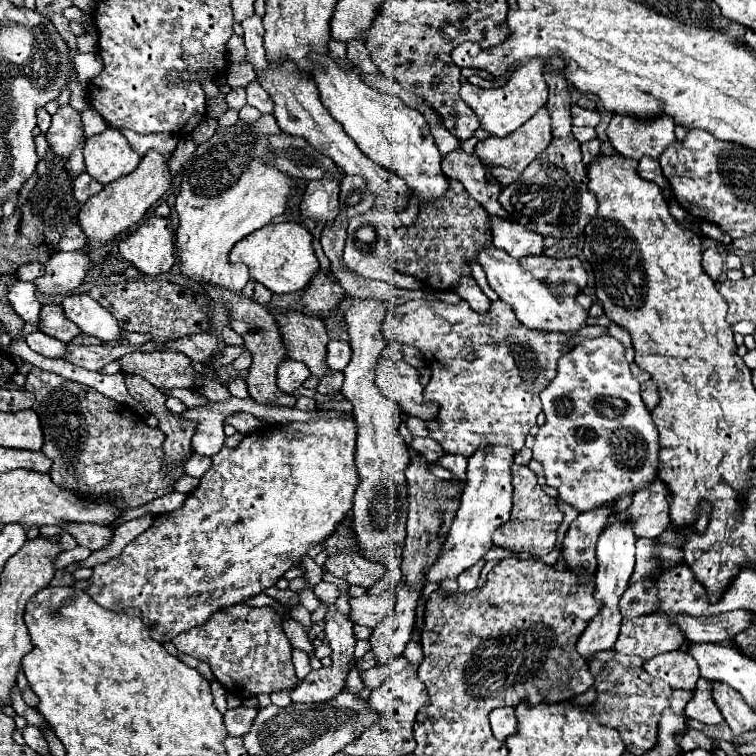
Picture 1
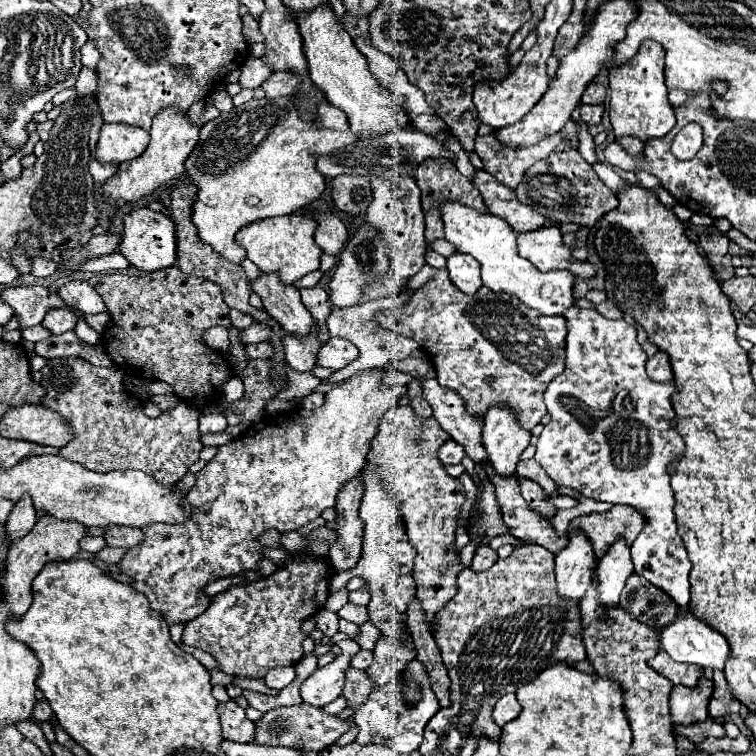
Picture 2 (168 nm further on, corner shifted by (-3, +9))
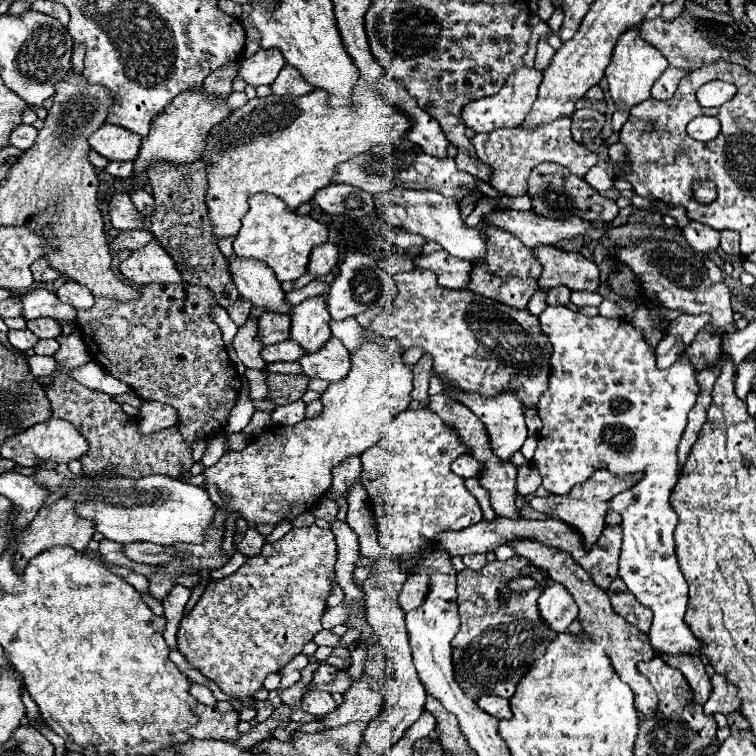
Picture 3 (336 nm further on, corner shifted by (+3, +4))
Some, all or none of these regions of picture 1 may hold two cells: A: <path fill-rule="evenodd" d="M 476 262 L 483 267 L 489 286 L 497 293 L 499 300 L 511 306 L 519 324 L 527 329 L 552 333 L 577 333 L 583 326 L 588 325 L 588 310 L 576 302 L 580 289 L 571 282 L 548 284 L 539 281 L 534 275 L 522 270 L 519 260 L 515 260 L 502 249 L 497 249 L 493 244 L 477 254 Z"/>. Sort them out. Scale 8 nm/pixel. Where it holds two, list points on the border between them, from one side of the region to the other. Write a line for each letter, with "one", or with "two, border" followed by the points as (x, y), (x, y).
A: one

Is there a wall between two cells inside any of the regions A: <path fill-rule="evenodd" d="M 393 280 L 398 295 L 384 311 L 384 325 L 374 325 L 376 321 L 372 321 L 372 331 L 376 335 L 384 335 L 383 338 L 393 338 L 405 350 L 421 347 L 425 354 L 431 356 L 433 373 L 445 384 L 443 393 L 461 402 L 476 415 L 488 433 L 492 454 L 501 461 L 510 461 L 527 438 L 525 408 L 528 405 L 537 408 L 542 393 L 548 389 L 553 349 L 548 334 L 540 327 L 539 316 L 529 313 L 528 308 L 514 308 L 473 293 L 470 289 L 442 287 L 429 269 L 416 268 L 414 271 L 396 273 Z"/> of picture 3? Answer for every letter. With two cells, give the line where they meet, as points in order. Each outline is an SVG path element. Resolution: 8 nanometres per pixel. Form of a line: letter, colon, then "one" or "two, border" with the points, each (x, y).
A: two, border (445, 387), (482, 396), (498, 396), (510, 391), (524, 408)

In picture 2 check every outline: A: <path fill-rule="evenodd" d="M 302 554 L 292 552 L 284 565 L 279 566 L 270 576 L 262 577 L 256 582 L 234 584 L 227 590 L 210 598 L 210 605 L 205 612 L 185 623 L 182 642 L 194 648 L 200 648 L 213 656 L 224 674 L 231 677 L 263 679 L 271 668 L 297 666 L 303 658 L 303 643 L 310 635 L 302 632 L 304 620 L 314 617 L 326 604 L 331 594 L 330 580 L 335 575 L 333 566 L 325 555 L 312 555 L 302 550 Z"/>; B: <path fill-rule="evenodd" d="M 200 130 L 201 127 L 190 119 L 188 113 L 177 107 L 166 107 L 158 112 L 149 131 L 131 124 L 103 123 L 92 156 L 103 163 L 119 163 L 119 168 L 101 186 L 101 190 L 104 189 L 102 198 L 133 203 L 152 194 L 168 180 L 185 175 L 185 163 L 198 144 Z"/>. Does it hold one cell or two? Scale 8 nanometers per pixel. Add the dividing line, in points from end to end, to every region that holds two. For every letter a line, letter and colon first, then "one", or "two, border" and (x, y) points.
A: one
B: two, border (149, 131), (150, 138), (145, 149), (136, 157), (119, 163)

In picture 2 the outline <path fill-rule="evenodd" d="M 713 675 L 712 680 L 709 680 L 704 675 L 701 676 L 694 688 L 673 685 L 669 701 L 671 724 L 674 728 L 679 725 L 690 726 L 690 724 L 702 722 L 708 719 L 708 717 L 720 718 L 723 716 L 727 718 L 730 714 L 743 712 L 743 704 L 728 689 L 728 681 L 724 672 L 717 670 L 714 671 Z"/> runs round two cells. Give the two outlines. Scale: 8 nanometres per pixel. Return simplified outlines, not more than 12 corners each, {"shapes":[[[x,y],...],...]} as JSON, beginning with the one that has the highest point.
{"shapes":[[[714,671],[709,717],[742,713],[723,671]],[[704,675],[694,688],[673,685],[672,726],[708,719],[713,681]]]}

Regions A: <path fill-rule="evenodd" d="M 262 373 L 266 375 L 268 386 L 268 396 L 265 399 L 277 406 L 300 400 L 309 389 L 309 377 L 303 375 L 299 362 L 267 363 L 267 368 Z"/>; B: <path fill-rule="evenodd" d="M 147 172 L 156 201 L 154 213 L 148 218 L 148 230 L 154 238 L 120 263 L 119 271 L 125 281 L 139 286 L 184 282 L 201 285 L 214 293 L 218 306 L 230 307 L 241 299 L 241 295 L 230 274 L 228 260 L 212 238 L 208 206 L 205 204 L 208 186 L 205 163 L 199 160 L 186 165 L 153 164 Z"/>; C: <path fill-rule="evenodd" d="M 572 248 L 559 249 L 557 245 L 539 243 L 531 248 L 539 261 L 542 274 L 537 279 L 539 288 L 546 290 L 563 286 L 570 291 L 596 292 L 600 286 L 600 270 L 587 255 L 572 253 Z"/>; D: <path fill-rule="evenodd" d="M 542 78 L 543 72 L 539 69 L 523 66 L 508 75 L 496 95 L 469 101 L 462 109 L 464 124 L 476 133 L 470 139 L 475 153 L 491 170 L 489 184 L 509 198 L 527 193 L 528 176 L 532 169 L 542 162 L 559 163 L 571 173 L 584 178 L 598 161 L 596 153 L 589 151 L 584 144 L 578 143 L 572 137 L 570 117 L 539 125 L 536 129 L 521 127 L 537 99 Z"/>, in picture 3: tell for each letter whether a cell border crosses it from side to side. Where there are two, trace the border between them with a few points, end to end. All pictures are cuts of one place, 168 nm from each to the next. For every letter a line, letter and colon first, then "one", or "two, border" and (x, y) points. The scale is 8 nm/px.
A: two, border (267, 368), (272, 372), (302, 375)
B: two, border (154, 238), (173, 261), (175, 268), (185, 281)
C: one
D: two, border (520, 126), (500, 127), (490, 132), (476, 133)

